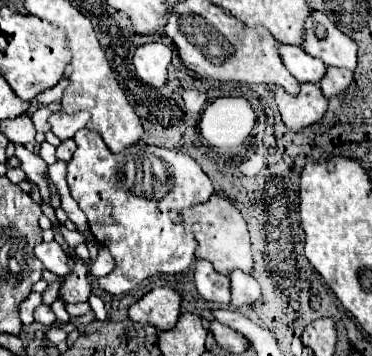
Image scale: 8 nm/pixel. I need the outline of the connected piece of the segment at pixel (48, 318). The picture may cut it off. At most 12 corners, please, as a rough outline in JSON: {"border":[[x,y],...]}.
{"border":[[51,306],[35,308],[35,322],[51,326],[55,322]]}

